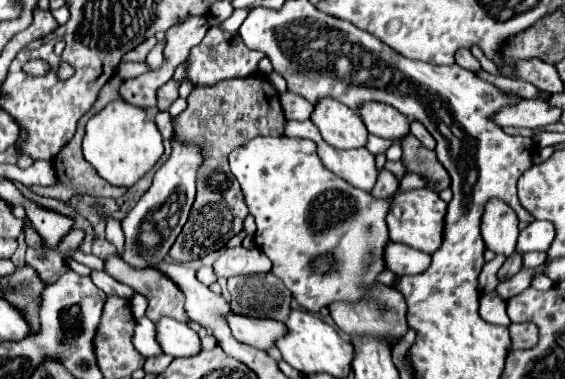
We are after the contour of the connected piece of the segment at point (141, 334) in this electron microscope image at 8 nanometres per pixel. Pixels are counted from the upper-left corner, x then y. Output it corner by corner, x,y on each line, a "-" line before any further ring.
148,318
138,320
136,332
134,332
134,338
132,338
132,344
146,358
152,358
152,356
160,356
162,354
162,348
158,348
158,340
156,340
156,326

